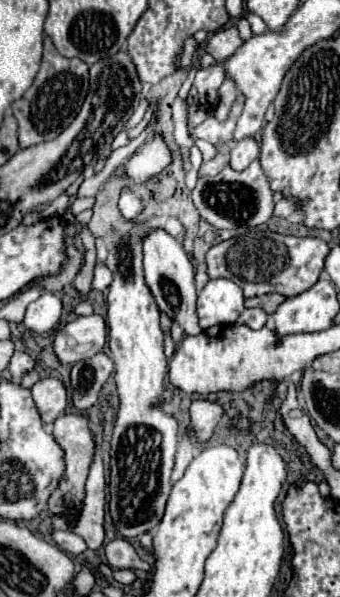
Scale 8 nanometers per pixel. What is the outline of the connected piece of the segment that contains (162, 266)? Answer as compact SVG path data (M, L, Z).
M154 229L144 239L144 277L150 287L160 311L176 321L184 335L200 335L204 329L196 315L196 287L194 287L194 267L182 249L182 245L168 235L164 229Z

